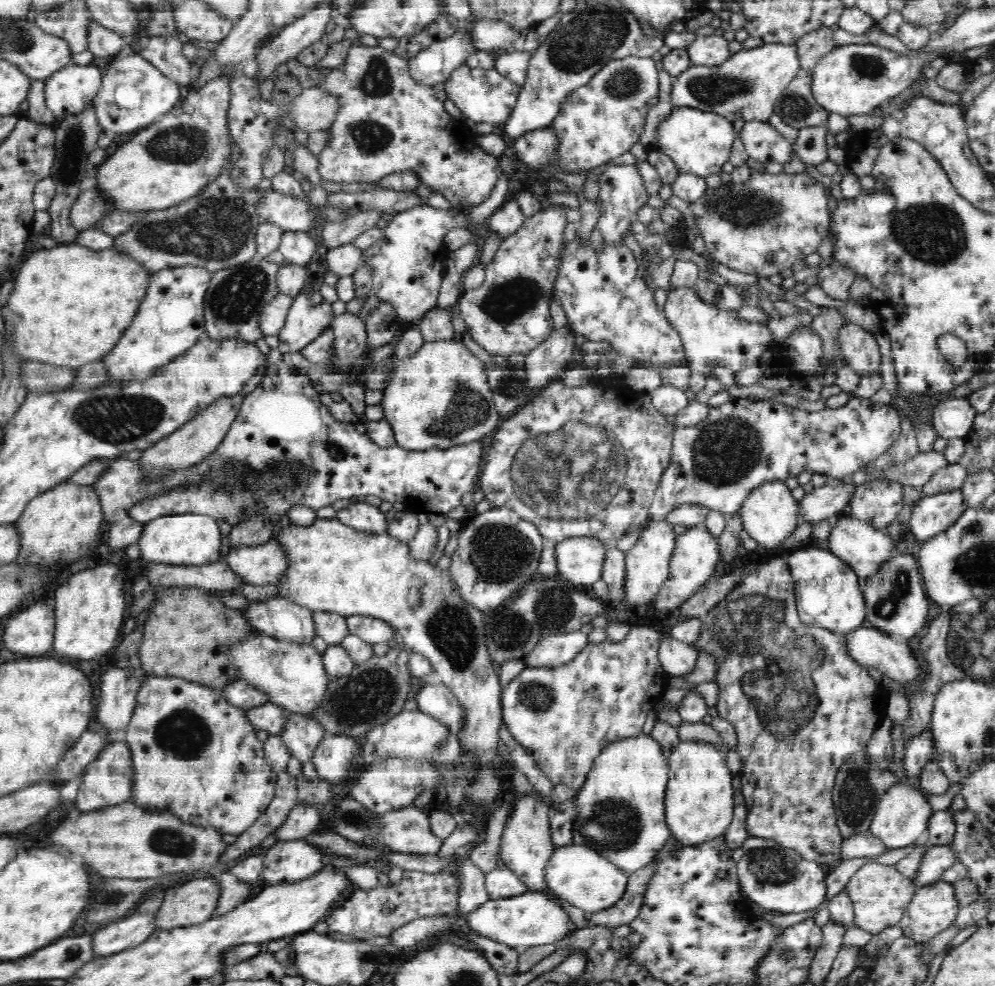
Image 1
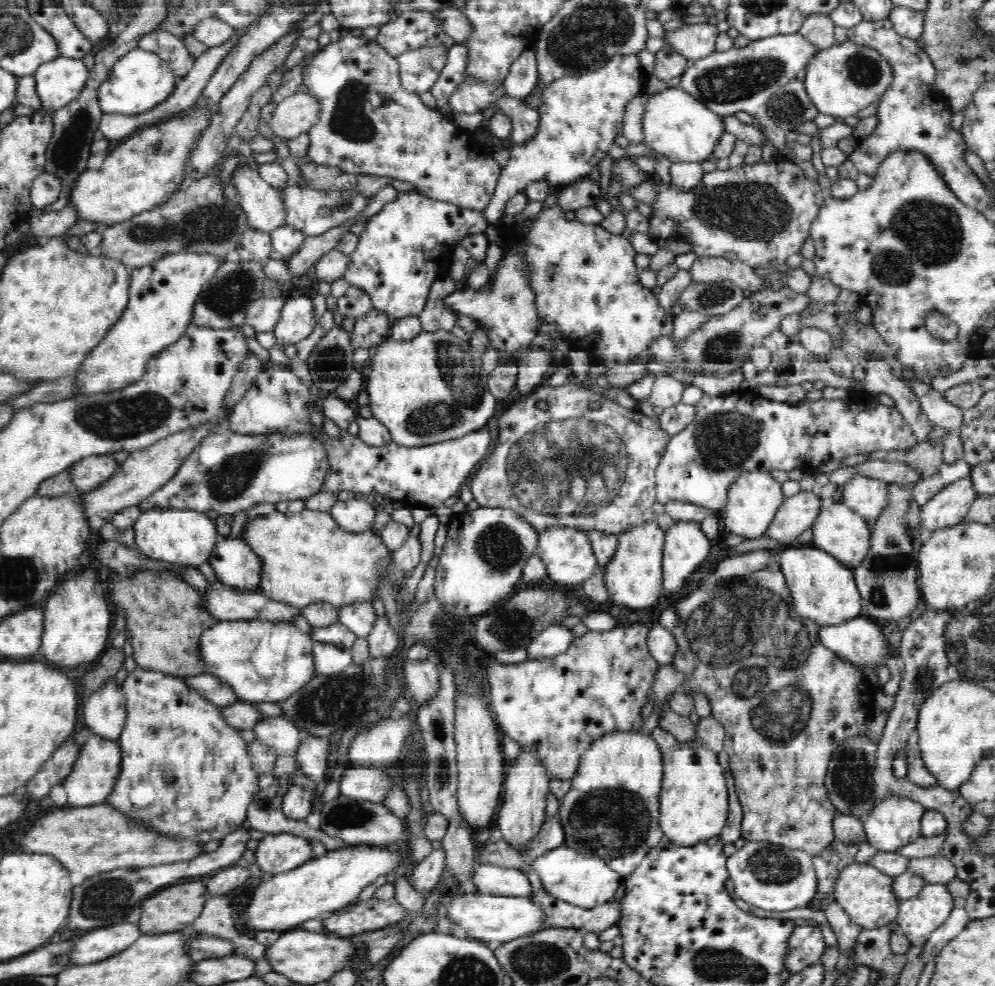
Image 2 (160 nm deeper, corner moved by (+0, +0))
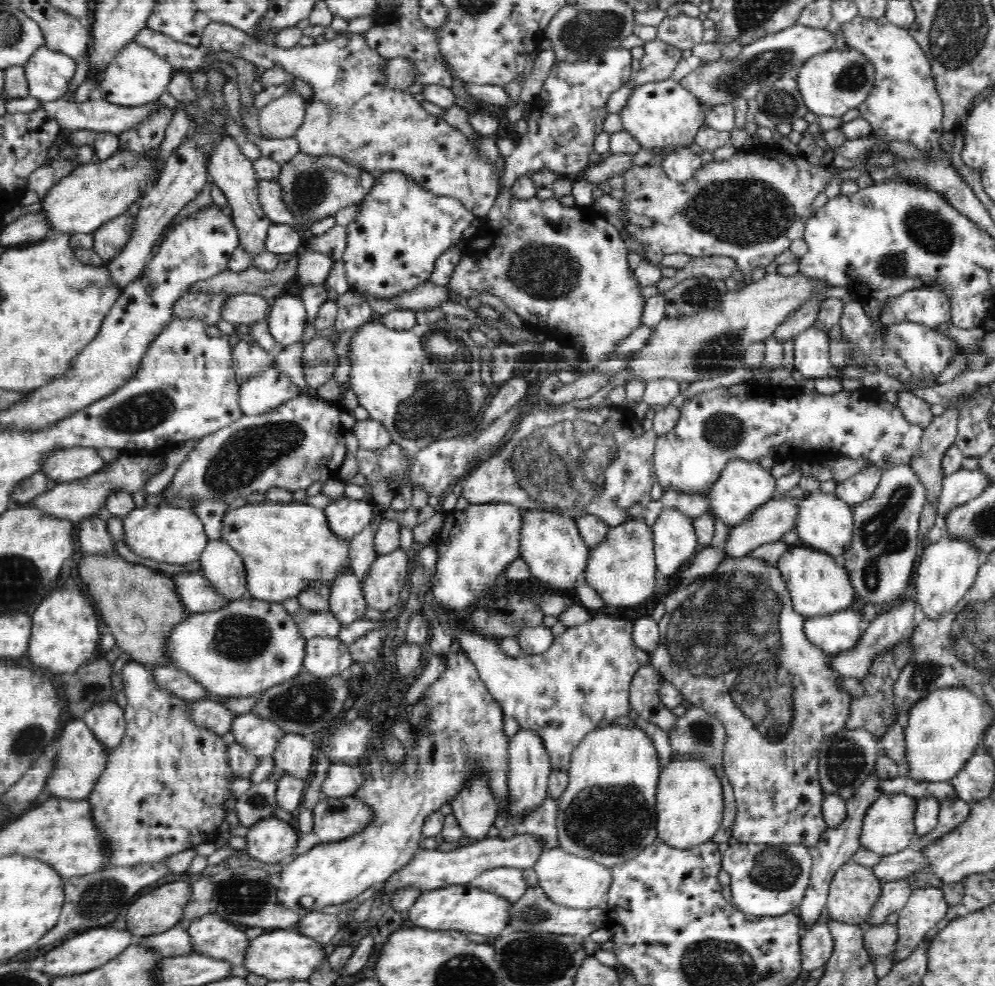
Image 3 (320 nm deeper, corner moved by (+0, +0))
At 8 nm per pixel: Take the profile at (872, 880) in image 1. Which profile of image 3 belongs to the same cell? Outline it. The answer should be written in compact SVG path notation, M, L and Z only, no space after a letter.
M850 859L834 873L832 884L829 888L828 902L825 906L824 918L831 918L846 925L862 926L874 910L874 906L880 902L881 879L874 870L862 866Z

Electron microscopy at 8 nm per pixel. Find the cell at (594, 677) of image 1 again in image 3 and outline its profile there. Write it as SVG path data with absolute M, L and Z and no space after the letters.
M597 615L593 619L588 620L584 624L577 624L576 626L566 627L563 634L560 634L557 638L552 641L550 648L542 652L542 654L527 655L526 657L521 656L510 656L502 650L502 644L494 639L488 638L486 635L481 635L475 630L473 631L455 631L453 636L458 639L460 644L460 649L465 652L466 656L469 656L470 660L473 660L476 666L477 672L480 679L486 684L490 695L493 700L500 704L503 714L505 717L514 718L520 724L520 730L530 730L535 736L542 740L542 744L546 747L546 752L550 755L550 762L553 769L560 769L566 771L569 769L570 759L574 750L577 746L581 744L581 740L588 735L593 733L596 728L604 728L604 726L614 725L614 721L619 720L621 716L626 716L631 710L631 706L628 699L628 694L630 694L630 682L636 674L638 668L642 666L648 666L651 664L652 660L648 652L642 650L638 647L633 638L633 620L622 620L618 618L610 618L610 616Z

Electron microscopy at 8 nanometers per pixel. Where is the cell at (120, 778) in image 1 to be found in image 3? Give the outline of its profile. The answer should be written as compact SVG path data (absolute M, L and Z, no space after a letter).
M74 719L66 724L62 730L62 737L56 739L60 748L55 756L54 770L46 781L48 791L53 797L70 801L86 801L90 792L94 790L96 782L101 778L102 771L106 768L110 750L100 742L83 720Z

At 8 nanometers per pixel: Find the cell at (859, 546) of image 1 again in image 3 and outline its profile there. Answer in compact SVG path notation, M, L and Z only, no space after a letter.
M815 492L809 493L800 502L800 515L797 518L795 526L799 542L804 542L808 546L814 546L814 549L824 551L829 555L842 554L848 550L853 534L853 507L835 493Z

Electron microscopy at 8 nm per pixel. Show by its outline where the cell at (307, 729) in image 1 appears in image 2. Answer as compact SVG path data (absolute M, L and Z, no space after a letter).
M266 717L251 729L256 735L255 740L263 742L277 756L295 756L298 745L304 740L298 725L285 717Z

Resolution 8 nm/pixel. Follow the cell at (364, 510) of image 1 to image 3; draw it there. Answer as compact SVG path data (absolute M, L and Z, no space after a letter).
M346 496L332 500L325 508L330 530L342 538L352 539L366 525L377 519L378 508L370 499L354 500Z

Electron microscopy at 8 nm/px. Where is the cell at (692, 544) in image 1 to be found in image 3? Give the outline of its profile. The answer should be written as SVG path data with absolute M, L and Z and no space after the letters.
M663 507L652 529L658 576L674 576L690 558L696 556L698 539L693 518Z

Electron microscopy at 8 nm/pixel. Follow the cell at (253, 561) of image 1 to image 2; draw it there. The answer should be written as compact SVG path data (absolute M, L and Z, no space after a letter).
M220 538L208 560L220 582L234 590L257 590L264 561L242 538Z

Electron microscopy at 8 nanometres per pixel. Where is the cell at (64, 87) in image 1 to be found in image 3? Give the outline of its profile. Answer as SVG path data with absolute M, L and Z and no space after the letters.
M42 46L24 69L29 95L42 102L56 101L65 98L76 61L67 54Z

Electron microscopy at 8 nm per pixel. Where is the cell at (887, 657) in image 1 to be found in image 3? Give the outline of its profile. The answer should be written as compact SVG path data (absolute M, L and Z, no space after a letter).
M850 610L824 617L805 617L805 635L814 646L822 648L828 655L842 654L856 649L862 640L858 627L860 616Z

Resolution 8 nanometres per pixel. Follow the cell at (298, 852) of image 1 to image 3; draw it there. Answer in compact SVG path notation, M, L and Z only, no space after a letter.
M270 815L248 826L245 836L247 852L252 856L252 860L274 864L288 856L294 856L298 837L290 823Z

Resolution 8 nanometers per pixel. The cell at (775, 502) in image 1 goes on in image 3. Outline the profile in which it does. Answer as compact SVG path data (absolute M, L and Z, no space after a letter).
M730 460L720 478L706 494L710 499L711 510L724 524L734 527L744 524L762 505L770 502L776 495L776 478L757 462Z

